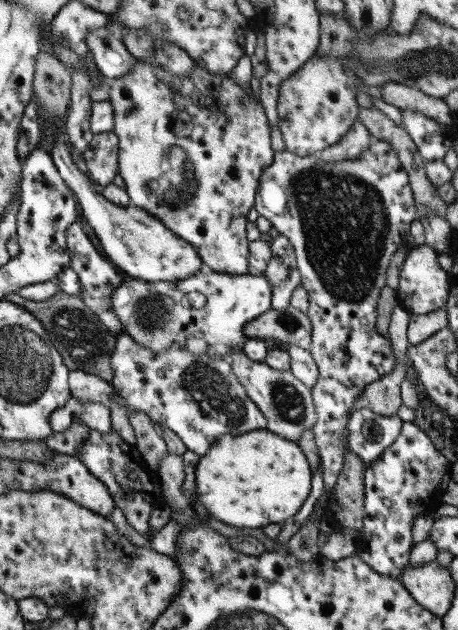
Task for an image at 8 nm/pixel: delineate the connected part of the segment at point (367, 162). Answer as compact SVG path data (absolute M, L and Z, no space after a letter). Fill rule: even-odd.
M375 140L366 150L362 150L356 160L338 162L322 162L314 153L296 156L285 149L274 151L270 166L266 166L260 174L252 207L290 242L300 274L300 286L307 293L309 304L304 313L311 325L308 352L317 368L315 385L309 390L316 413L311 430L322 468L323 498L329 501L344 464L342 456L349 450L346 444L346 422L350 407L372 382L380 380L396 367L390 339L376 333L375 310L380 290L385 286L385 272L390 257L398 250L398 245L407 239L410 223L416 216L413 192L396 151L388 142Z

